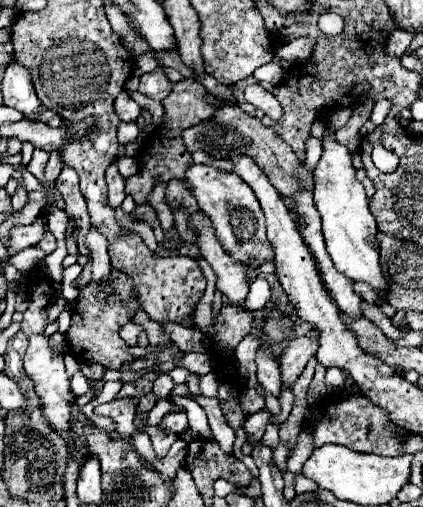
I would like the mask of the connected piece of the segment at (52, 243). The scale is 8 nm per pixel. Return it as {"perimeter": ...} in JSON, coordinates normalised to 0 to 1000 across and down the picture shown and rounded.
{"perimeter":[[[99,426],[104,430],[104,469],[85,481],[95,493],[104,493],[109,501],[123,501],[128,493],[132,493],[132,469],[118,462],[118,454],[113,454],[113,442],[109,442],[109,426]]]}

